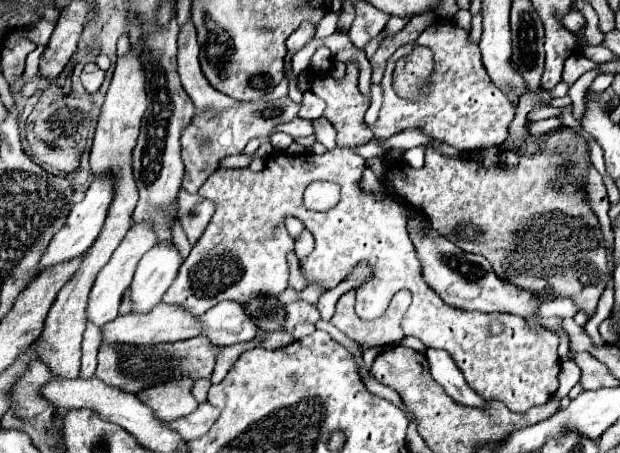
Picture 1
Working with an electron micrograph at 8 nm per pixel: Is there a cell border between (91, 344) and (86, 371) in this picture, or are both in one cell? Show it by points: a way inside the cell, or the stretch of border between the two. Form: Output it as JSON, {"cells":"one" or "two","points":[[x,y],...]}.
{"cells":"one","points":[[90,369]]}

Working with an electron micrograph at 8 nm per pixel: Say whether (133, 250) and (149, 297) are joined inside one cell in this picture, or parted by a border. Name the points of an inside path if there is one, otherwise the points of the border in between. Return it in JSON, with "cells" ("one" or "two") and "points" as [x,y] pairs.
{"cells":"two","points":[[129,290],[140,259],[157,242]]}

